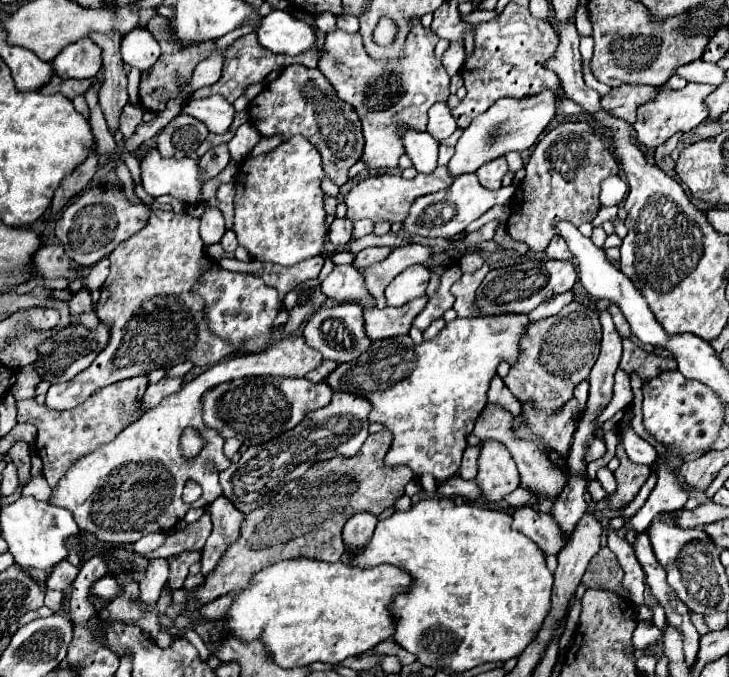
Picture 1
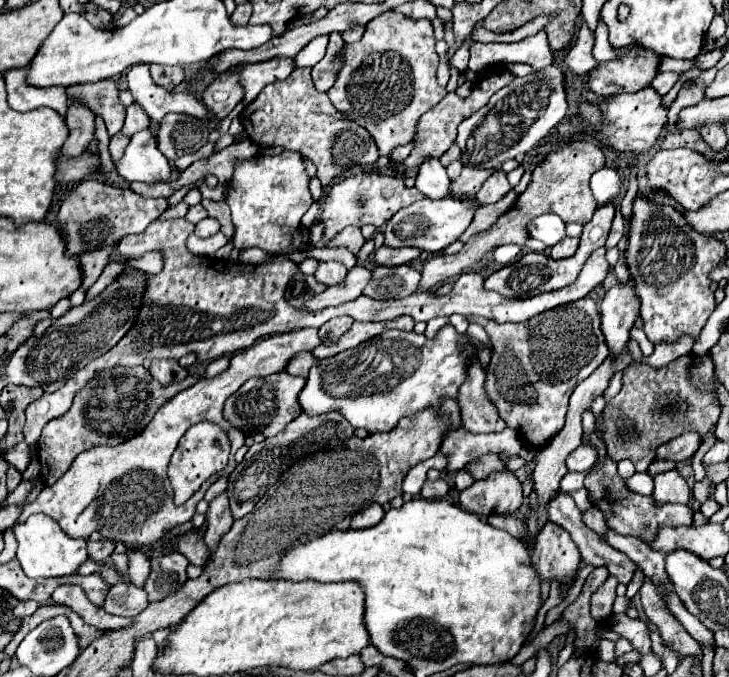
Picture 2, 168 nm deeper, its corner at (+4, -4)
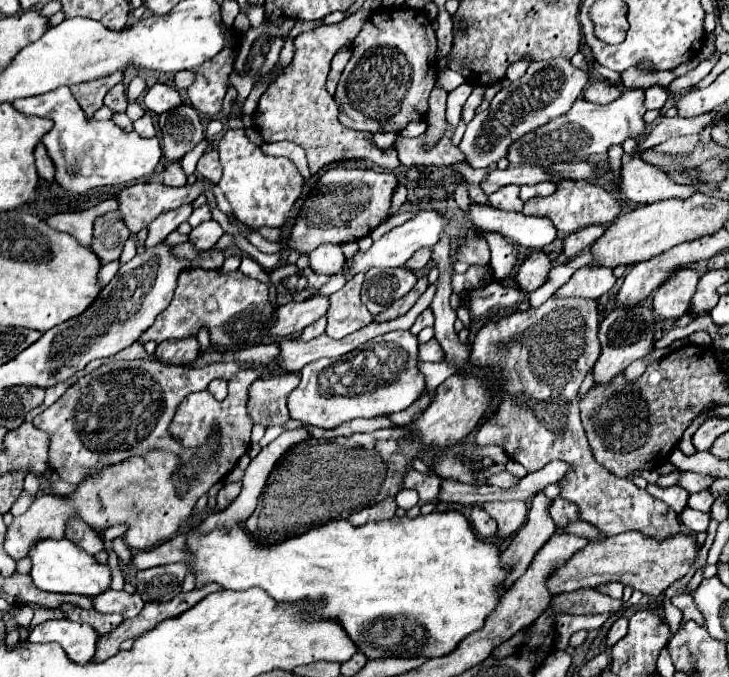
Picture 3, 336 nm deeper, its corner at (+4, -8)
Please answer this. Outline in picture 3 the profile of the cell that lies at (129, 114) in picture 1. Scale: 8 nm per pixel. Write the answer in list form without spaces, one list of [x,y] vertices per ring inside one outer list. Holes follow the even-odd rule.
[[[117,84],[107,92],[105,106],[109,106],[113,112],[123,112],[127,108],[127,98],[125,98],[125,86],[123,84]]]

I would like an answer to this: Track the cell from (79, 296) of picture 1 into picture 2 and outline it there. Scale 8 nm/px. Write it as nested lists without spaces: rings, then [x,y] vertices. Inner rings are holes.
[[[105,248],[105,250],[95,250],[95,252],[89,252],[85,256],[81,256],[81,288],[91,288],[99,274],[103,272],[103,268],[107,266],[109,262],[109,254],[111,254],[111,248]]]

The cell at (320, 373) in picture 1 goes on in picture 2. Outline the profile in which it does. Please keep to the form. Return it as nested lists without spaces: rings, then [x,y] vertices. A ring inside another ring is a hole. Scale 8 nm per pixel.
[[[305,352],[305,356],[295,356],[295,358],[289,362],[287,372],[289,372],[289,374],[297,374],[297,376],[307,378],[311,366],[317,364],[317,362],[319,362],[319,358],[315,358],[311,352]]]

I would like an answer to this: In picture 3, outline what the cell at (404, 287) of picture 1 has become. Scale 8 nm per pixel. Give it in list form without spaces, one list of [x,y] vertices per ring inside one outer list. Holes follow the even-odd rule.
[[[371,268],[363,280],[361,300],[365,300],[365,306],[375,316],[405,296],[415,286],[415,282],[415,272],[407,268]]]

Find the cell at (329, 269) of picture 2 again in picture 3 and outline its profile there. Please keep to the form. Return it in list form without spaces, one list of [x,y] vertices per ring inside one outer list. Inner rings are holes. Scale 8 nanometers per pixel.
[[[321,244],[319,248],[315,248],[313,252],[309,252],[309,260],[311,260],[311,268],[317,274],[339,274],[341,270],[341,262],[345,262],[341,244]]]

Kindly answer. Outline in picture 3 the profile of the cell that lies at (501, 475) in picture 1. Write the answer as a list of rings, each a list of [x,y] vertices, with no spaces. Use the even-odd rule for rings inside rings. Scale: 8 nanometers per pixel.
[[[519,500],[489,502],[489,504],[483,504],[483,508],[501,528],[501,536],[497,536],[497,540],[505,540],[505,538],[513,536],[527,518],[527,506],[525,506],[525,502],[519,502]]]

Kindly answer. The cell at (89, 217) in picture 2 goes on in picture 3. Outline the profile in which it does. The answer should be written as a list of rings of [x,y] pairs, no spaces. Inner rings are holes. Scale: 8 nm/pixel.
[[[197,180],[179,188],[163,186],[161,182],[137,182],[117,194],[119,212],[125,216],[125,224],[133,234],[147,228],[161,212],[173,210],[183,204],[191,204],[197,196],[213,186],[211,180]]]

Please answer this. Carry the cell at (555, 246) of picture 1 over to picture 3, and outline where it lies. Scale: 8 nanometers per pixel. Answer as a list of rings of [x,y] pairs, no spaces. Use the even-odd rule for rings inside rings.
[[[589,226],[589,228],[581,228],[579,232],[573,232],[563,246],[563,252],[567,258],[573,258],[577,254],[581,254],[583,250],[587,250],[601,234],[605,232],[603,226]]]

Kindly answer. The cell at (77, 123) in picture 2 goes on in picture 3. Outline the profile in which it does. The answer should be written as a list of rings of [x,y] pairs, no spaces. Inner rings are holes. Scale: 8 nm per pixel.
[[[117,70],[115,74],[97,78],[97,80],[89,80],[89,82],[81,82],[81,84],[73,84],[71,92],[77,98],[77,102],[81,104],[81,108],[85,110],[85,114],[91,118],[95,114],[95,110],[99,110],[103,106],[103,98],[105,94],[123,80],[123,70]]]

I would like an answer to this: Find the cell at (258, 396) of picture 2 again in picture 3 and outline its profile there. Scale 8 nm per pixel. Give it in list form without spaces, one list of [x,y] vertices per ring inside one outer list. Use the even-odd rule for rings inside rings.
[[[283,372],[257,378],[249,388],[249,414],[253,422],[267,428],[275,424],[285,424],[289,420],[287,396],[297,388],[299,374]]]

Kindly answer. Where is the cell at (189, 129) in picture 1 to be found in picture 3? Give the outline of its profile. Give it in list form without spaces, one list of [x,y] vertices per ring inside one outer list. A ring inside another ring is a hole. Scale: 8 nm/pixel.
[[[181,104],[159,116],[163,132],[163,154],[169,160],[181,160],[203,140],[203,126],[191,104]]]

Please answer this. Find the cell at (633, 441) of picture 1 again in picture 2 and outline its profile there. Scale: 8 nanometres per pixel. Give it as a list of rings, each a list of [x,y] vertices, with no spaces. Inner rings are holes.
[[[687,432],[679,436],[677,440],[671,440],[669,444],[663,444],[655,452],[655,460],[671,460],[671,462],[681,462],[693,456],[693,452],[699,448],[699,434],[697,432]]]

